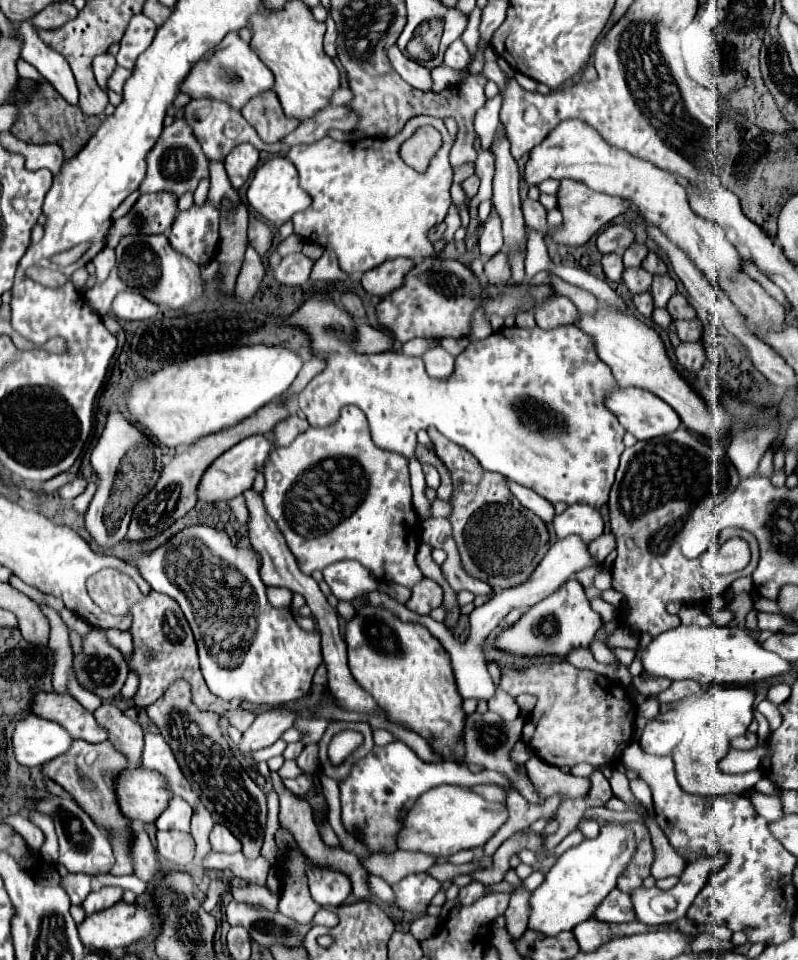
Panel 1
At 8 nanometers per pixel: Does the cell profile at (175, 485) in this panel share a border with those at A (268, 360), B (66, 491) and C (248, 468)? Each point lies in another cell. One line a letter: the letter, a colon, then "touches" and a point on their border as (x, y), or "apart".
A: touches (228, 427)
B: apart
C: touches (221, 454)

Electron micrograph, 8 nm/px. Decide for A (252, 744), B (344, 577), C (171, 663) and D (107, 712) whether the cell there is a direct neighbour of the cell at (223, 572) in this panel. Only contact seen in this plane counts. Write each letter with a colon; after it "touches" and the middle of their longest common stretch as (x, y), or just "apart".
A: touches (272, 706)
B: apart
C: touches (194, 640)
D: apart

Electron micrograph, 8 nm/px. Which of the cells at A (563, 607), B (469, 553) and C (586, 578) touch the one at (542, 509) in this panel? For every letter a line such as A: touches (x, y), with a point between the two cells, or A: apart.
A: apart
B: touches (524, 505)
C: apart

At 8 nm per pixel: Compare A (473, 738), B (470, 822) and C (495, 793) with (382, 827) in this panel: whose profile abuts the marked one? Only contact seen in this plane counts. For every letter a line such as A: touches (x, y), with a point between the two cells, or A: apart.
A: touches (501, 773)
B: touches (416, 800)
C: touches (488, 783)

